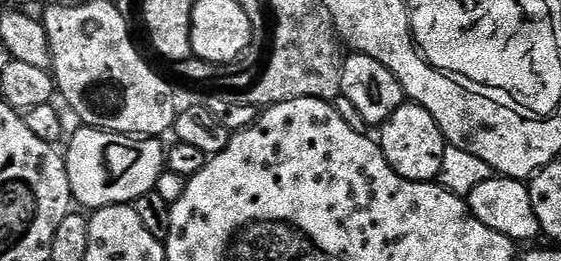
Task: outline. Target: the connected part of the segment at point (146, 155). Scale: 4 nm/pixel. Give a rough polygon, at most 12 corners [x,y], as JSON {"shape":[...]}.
{"shape":[[82,125],[65,149],[84,211],[154,191],[165,169],[155,136]]}

